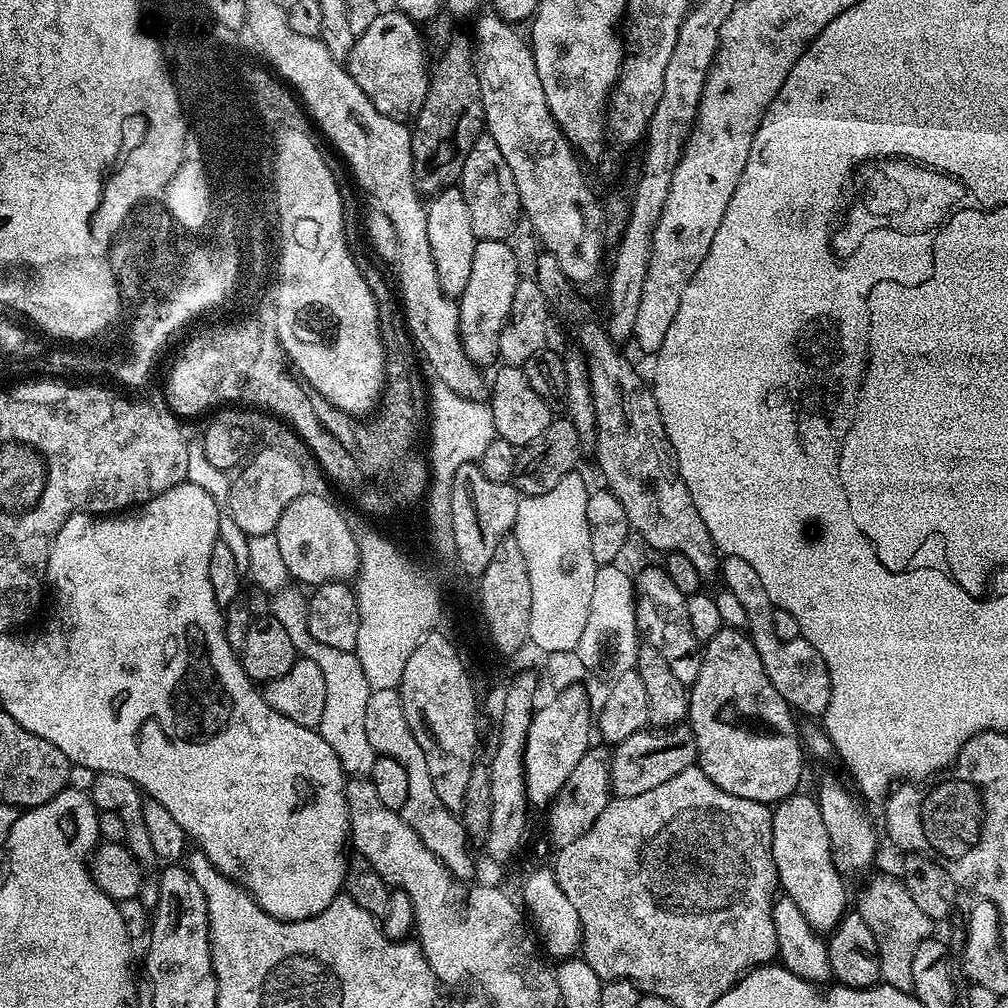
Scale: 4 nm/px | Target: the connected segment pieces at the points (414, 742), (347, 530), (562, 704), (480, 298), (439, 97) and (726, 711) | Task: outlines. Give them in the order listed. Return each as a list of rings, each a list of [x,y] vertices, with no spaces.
[[[397,689],[372,690],[370,702],[366,702],[366,739],[370,741],[370,746],[374,746],[377,756],[394,758],[394,762],[406,769],[406,806],[402,813],[404,821],[412,827],[414,834],[418,834],[426,850],[433,852],[457,880],[468,882],[476,872],[476,864],[472,861],[473,849],[464,832],[464,823],[457,813],[442,806],[442,798],[438,798],[434,782],[430,778],[430,770],[426,767],[426,754],[422,746],[418,746],[418,738],[414,738],[410,722],[406,722],[406,710],[402,710],[402,698]]]
[[[310,493],[294,498],[283,510],[274,531],[289,577],[307,586],[327,581],[351,581],[360,568],[357,535],[329,500],[329,497]]]
[[[580,686],[568,688],[559,693],[557,700],[550,706],[533,711],[524,747],[526,794],[533,809],[551,805],[566,778],[574,774],[574,766],[578,766],[580,759],[588,752],[588,739],[594,736],[594,704],[592,708],[582,689]]]
[[[477,240],[474,250],[474,267],[470,270],[470,282],[458,298],[460,306],[460,341],[466,350],[466,358],[477,366],[495,365],[500,360],[500,335],[502,326],[514,300],[514,290],[522,279],[516,252],[508,240]]]
[[[456,36],[444,48],[440,61],[435,61],[430,72],[426,102],[414,117],[412,134],[412,165],[416,188],[421,197],[431,198],[444,188],[459,181],[462,166],[476,145],[476,139],[485,131],[482,90],[478,86],[474,44],[471,39]]]
[[[722,627],[703,645],[698,678],[688,694],[686,723],[696,739],[698,767],[726,794],[775,806],[799,789],[796,787],[804,776],[806,749],[795,718],[793,708],[774,690],[774,682],[770,682],[764,669],[761,649],[754,646],[747,631]]]

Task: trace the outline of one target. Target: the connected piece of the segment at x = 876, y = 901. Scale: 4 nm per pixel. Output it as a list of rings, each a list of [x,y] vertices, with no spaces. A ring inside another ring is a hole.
[[[876,876],[860,892],[860,901],[855,901],[855,911],[860,913],[862,922],[870,926],[874,942],[878,942],[880,955],[880,978],[894,990],[911,992],[914,986],[914,953],[918,946],[933,935],[934,922],[910,898],[903,879],[892,876]]]

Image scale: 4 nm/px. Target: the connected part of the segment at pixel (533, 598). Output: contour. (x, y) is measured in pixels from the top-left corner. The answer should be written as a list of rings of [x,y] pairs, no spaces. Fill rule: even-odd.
[[[574,470],[554,486],[552,492],[521,499],[516,515],[514,538],[530,574],[530,622],[528,639],[546,653],[570,651],[578,646],[590,614],[596,569],[590,554],[590,530],[586,522],[586,502],[590,487]]]

